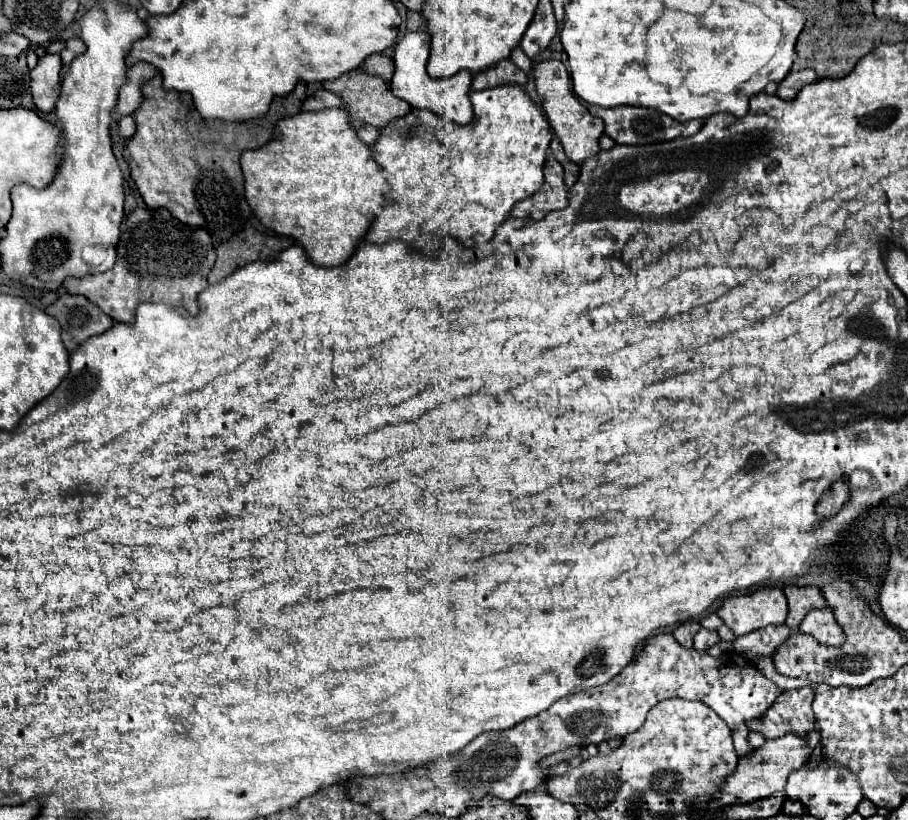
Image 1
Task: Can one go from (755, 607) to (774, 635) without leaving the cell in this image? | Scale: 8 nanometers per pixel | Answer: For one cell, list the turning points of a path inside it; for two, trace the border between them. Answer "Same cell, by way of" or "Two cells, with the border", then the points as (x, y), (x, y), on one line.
Two cells, with the border (736, 637), (744, 636), (745, 634), (750, 634), (755, 630), (766, 629), (767, 626), (782, 626), (783, 624), (785, 624)

